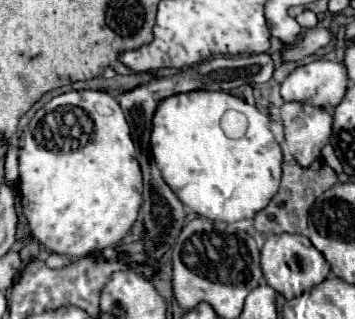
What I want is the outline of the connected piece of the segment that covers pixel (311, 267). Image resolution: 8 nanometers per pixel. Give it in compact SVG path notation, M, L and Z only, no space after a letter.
M282 233L282 235L268 237L260 251L260 265L266 283L274 291L282 293L286 299L300 296L303 292L312 289L314 285L322 283L330 275L330 265L326 263L324 255L310 243L308 237L296 233Z

